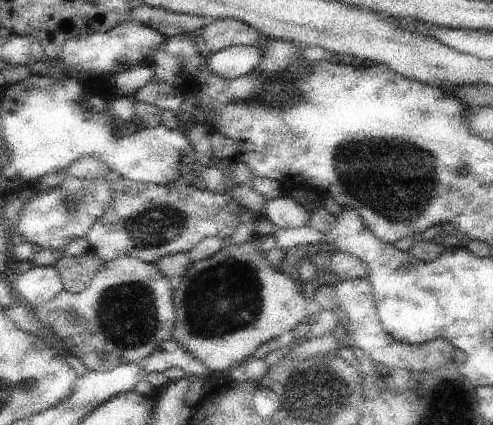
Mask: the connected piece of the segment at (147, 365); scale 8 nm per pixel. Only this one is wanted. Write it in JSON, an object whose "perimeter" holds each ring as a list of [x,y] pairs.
{"perimeter":[[[172,337],[163,341],[145,363],[141,364],[145,375],[152,373],[165,373],[170,367],[185,369],[190,376],[204,378],[210,372],[199,359],[193,357],[180,341],[175,341]]]}

